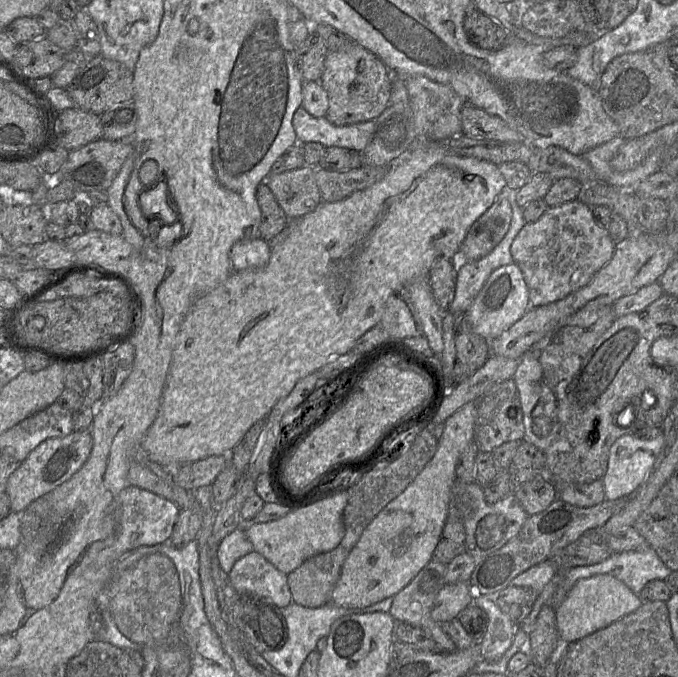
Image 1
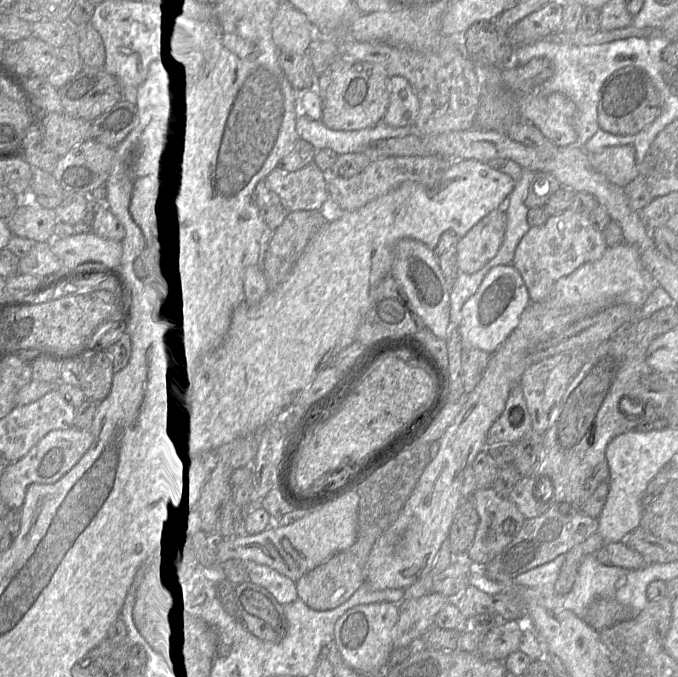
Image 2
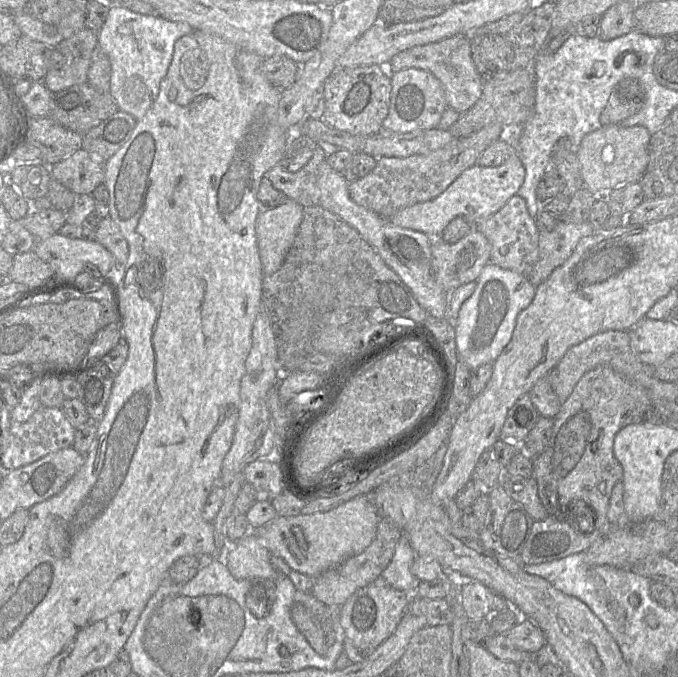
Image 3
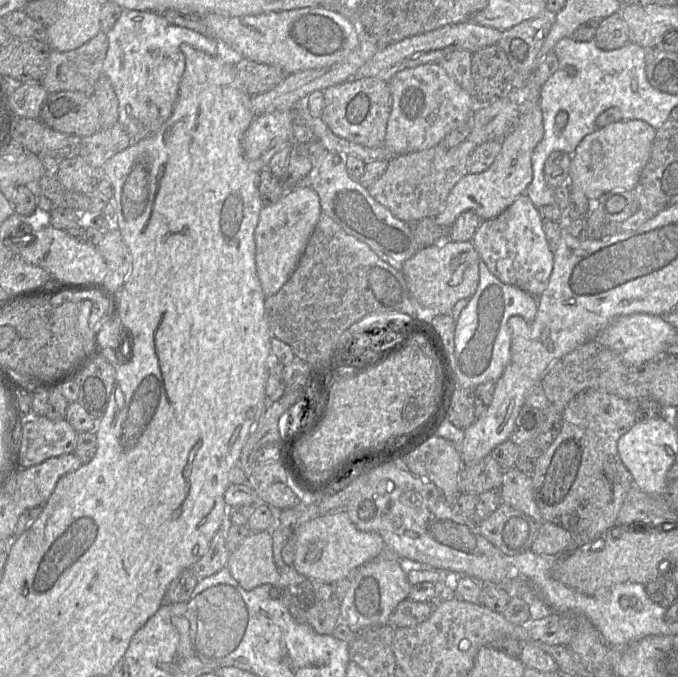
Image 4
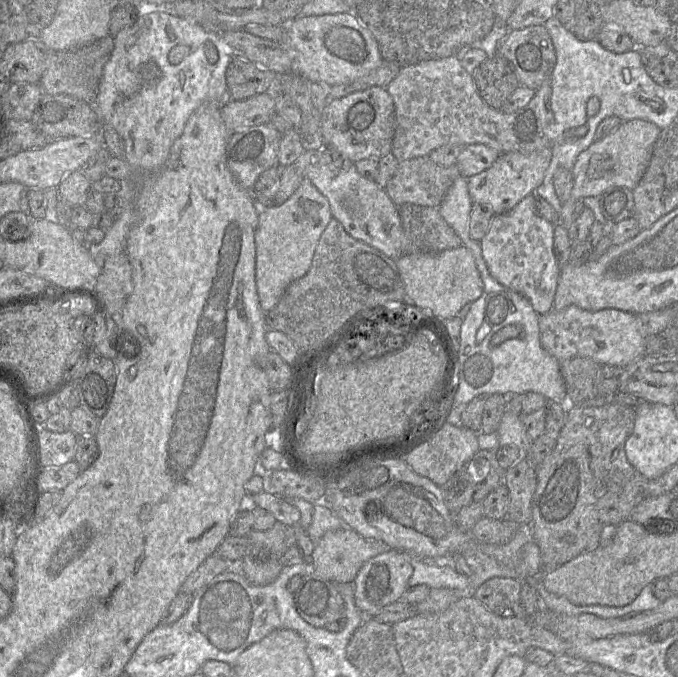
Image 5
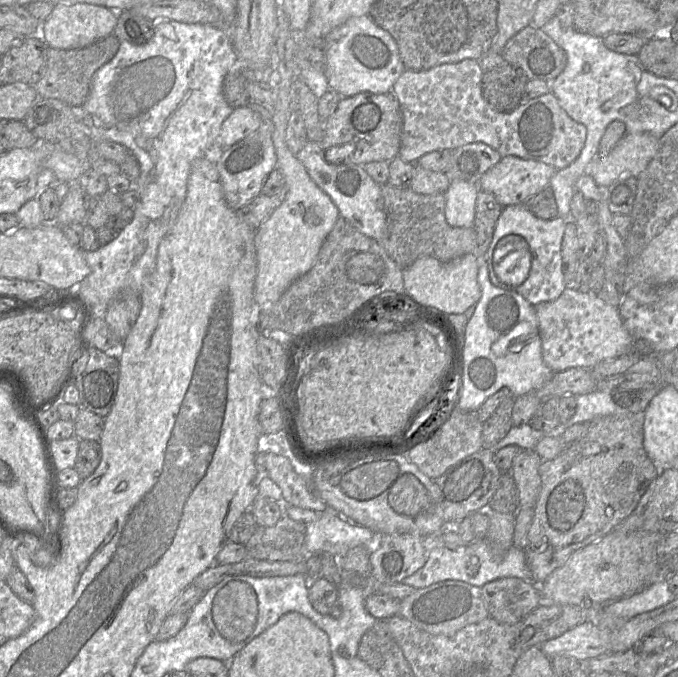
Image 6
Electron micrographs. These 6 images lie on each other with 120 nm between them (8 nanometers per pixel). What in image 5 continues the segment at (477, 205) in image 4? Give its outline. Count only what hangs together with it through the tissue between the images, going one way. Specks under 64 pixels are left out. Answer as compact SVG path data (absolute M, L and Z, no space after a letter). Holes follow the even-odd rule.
M544 148L531 153L501 153L488 169L467 178L472 202L489 204L495 214L507 213L525 196L534 194L536 188L542 184L551 160L551 148Z

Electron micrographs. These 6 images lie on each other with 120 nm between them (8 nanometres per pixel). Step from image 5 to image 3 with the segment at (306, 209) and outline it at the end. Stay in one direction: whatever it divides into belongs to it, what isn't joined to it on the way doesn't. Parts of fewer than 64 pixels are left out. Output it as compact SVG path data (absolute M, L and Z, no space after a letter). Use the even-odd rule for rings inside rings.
M291 199L272 209L261 209L256 219L256 237L262 271L265 276L275 273L291 248L304 207Z

